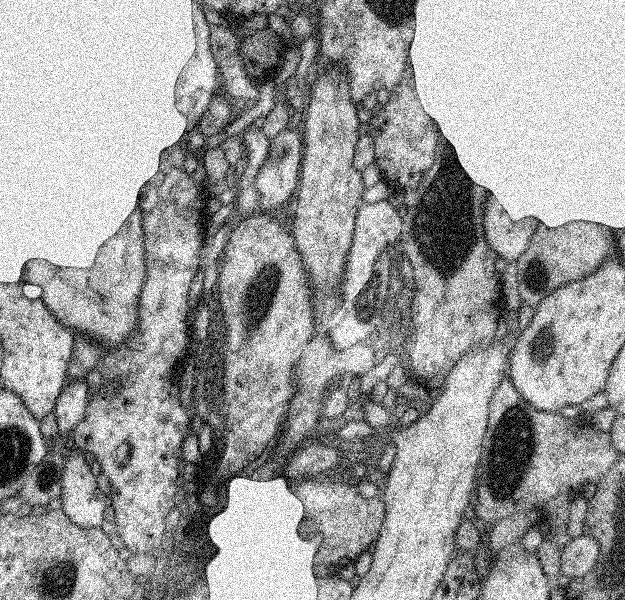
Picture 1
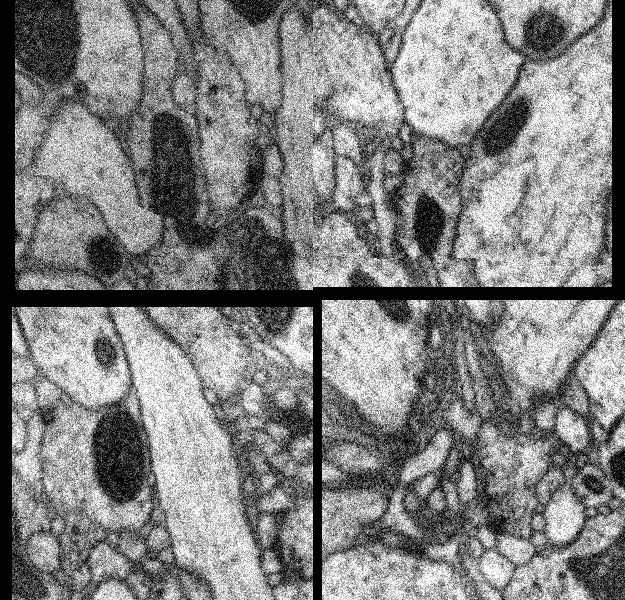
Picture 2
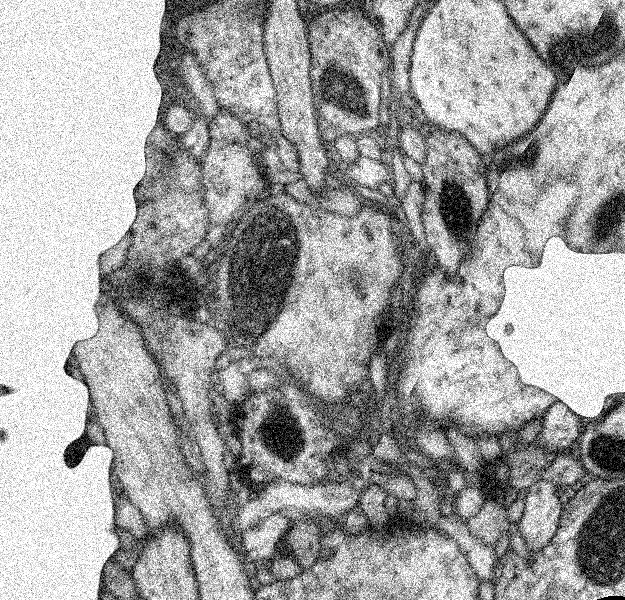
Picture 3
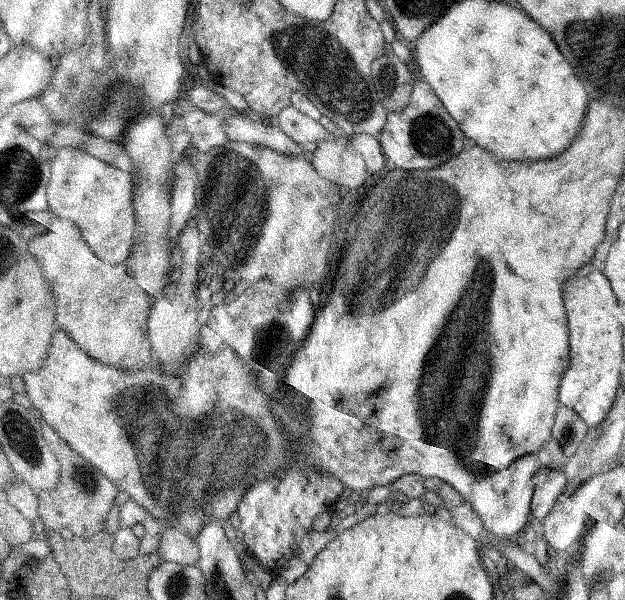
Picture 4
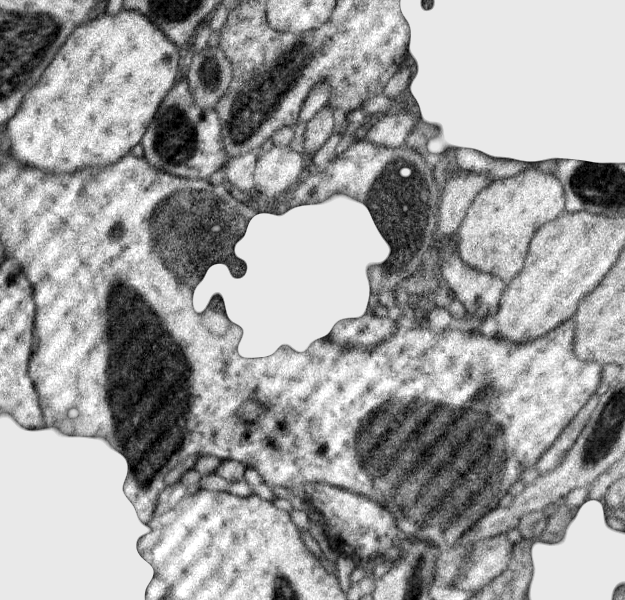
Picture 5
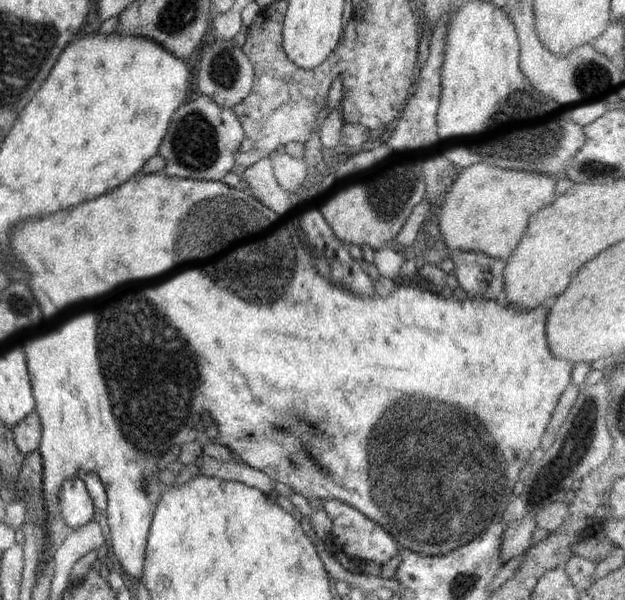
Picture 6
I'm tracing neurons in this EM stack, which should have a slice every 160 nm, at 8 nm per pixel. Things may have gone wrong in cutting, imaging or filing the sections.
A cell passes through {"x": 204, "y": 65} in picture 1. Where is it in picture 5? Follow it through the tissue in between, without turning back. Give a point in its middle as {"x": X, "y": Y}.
{"x": 98, "y": 93}

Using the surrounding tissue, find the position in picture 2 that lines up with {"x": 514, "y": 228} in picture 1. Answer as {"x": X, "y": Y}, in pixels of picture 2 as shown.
{"x": 131, "y": 215}

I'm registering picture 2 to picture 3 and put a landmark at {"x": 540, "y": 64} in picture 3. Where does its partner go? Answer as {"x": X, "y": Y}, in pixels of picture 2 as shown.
{"x": 515, "y": 42}

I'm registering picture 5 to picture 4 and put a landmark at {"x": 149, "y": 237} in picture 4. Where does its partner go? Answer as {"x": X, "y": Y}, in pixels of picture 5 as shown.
{"x": 467, "y": 257}

